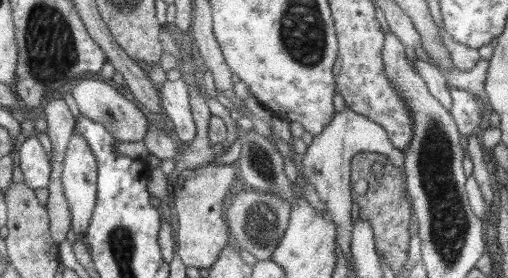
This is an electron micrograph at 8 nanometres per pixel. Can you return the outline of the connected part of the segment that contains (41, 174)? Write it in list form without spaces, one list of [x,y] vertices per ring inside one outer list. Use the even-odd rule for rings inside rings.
[[[28,135],[19,147],[19,165],[24,182],[31,189],[47,187],[50,180],[51,159],[35,135]]]

